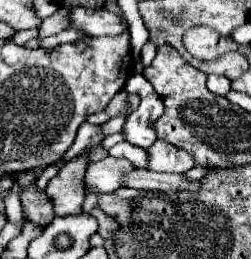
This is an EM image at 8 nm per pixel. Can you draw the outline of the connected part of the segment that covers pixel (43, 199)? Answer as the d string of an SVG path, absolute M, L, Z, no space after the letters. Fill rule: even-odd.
M22 186L24 192L22 192L22 208L26 212L26 218L32 220L32 222L40 222L42 226L50 224L52 218L54 218L54 212L52 212L52 206L50 206L50 200L44 192L38 192L36 186Z

